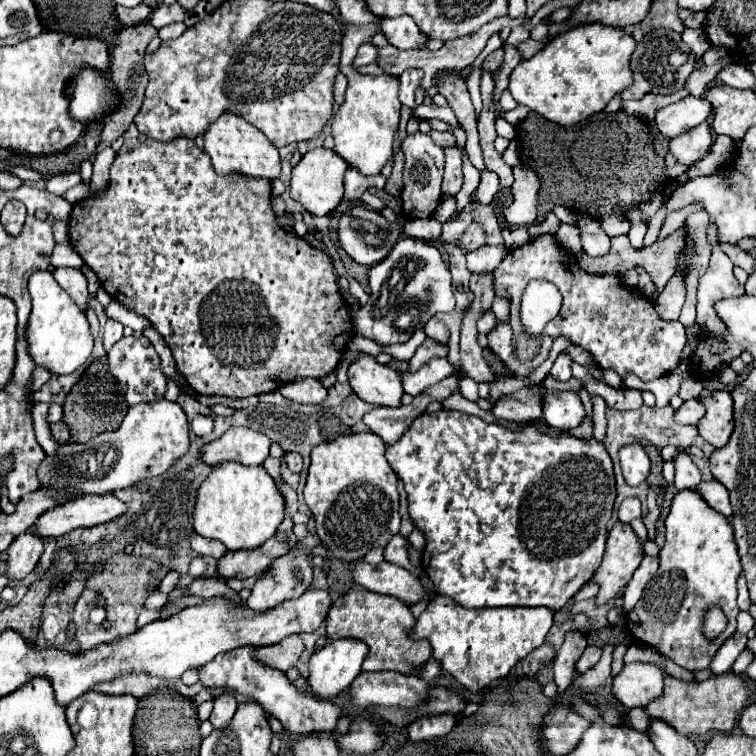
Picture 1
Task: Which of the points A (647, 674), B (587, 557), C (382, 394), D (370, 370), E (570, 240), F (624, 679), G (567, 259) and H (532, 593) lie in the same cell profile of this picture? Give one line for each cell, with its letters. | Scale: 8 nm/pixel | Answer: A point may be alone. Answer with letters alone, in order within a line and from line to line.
A F
B H
C D
E
G

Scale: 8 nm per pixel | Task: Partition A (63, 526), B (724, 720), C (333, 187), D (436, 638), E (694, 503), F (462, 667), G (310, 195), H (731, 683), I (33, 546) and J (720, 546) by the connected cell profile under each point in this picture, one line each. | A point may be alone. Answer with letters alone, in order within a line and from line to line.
A
B H
C G
D F
E J
I

